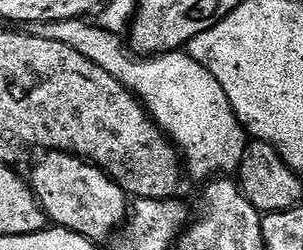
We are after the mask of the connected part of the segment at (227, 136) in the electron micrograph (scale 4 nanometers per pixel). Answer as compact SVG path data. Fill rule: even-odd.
M81 19L78 21L59 21L58 23L28 23L20 27L21 32L34 35L40 39L54 39L68 47L73 47L80 55L97 63L104 71L110 71L114 79L118 79L123 86L127 87L144 104L146 110L151 113L153 120L159 125L169 138L181 151L185 170L191 177L207 182L221 175L230 175L239 170L245 149L250 144L244 125L234 115L233 107L226 96L226 91L218 79L211 75L206 67L202 67L197 60L193 59L186 51L173 50L170 53L162 53L148 56L140 56L127 49L123 36L119 33L106 31L99 24L90 24L90 21Z

